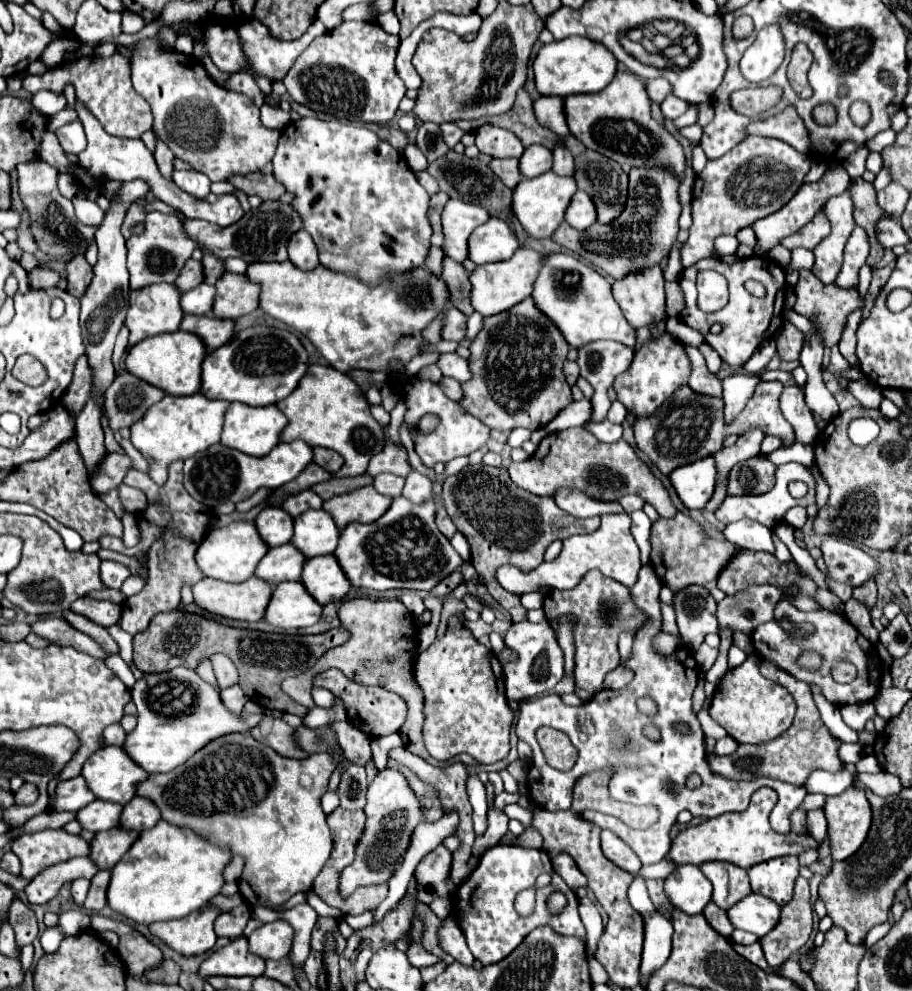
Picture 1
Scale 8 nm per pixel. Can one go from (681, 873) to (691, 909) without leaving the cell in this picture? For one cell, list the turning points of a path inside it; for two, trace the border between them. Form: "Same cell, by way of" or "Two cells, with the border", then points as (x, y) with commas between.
Same cell, by way of (687, 890)

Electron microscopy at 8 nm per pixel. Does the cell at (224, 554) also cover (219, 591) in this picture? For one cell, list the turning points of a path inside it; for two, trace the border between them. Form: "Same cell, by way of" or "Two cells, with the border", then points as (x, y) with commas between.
Two cells, with the border (205, 576), (211, 577), (212, 579), (219, 579), (220, 581), (225, 581), (228, 583), (243, 583), (244, 581), (250, 579), (250, 577), (255, 576)

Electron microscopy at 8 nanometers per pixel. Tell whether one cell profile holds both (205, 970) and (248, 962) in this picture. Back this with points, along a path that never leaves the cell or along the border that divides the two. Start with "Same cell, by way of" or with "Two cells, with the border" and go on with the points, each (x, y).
Same cell, by way of (220, 958)

